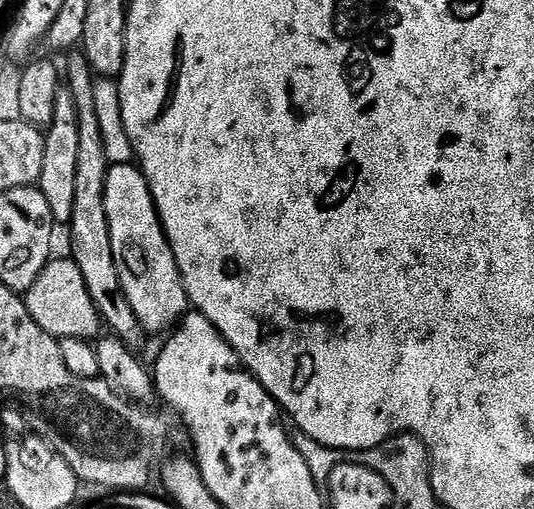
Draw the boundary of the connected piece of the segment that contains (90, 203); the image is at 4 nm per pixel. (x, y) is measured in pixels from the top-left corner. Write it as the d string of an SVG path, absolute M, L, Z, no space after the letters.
M74 51L69 58L70 60L63 64L63 76L79 110L79 159L75 169L75 210L71 210L71 218L67 225L68 255L83 273L83 282L87 282L87 294L91 294L91 302L95 302L104 327L112 335L118 336L128 348L141 350L147 339L147 333L141 327L139 318L135 318L131 302L127 302L123 294L123 286L119 282L119 270L115 266L115 250L111 250L111 228L107 226L105 206L105 179L111 165L103 150L103 136L99 134L99 118L95 115L93 90L95 77L84 51Z

